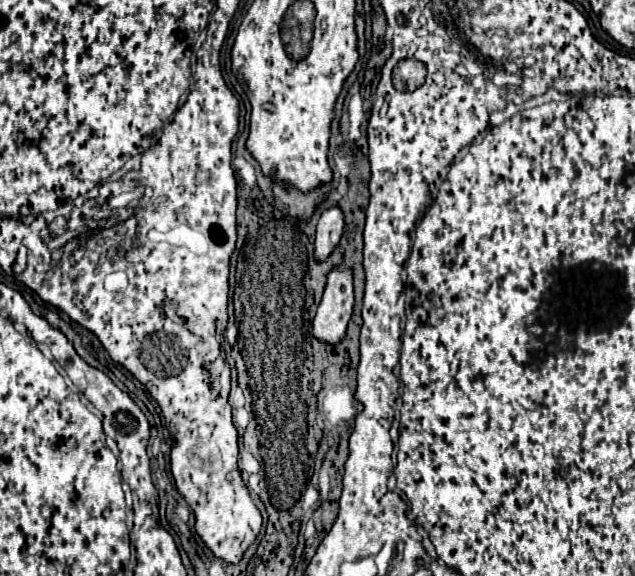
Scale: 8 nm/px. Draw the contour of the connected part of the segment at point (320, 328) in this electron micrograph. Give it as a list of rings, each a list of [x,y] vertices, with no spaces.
[[[335,266],[327,274],[325,292],[313,320],[315,338],[337,344],[347,330],[353,312],[353,270]]]

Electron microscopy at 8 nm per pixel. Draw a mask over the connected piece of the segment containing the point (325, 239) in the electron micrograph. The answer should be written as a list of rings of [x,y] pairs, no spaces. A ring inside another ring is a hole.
[[[333,206],[333,208],[323,210],[321,218],[317,222],[317,240],[315,240],[317,256],[321,256],[321,260],[333,252],[341,234],[343,234],[343,212],[341,212],[341,208]]]

